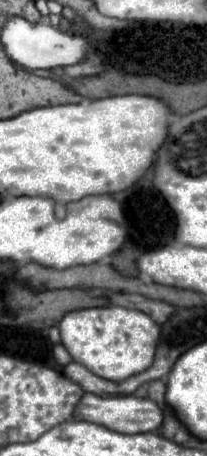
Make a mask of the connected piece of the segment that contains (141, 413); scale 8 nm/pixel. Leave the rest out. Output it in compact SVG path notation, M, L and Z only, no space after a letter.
M85 394L81 398L81 406L75 410L77 420L97 422L109 430L125 432L125 434L139 434L139 432L157 432L163 424L163 410L149 398L137 398L137 396L95 396Z

